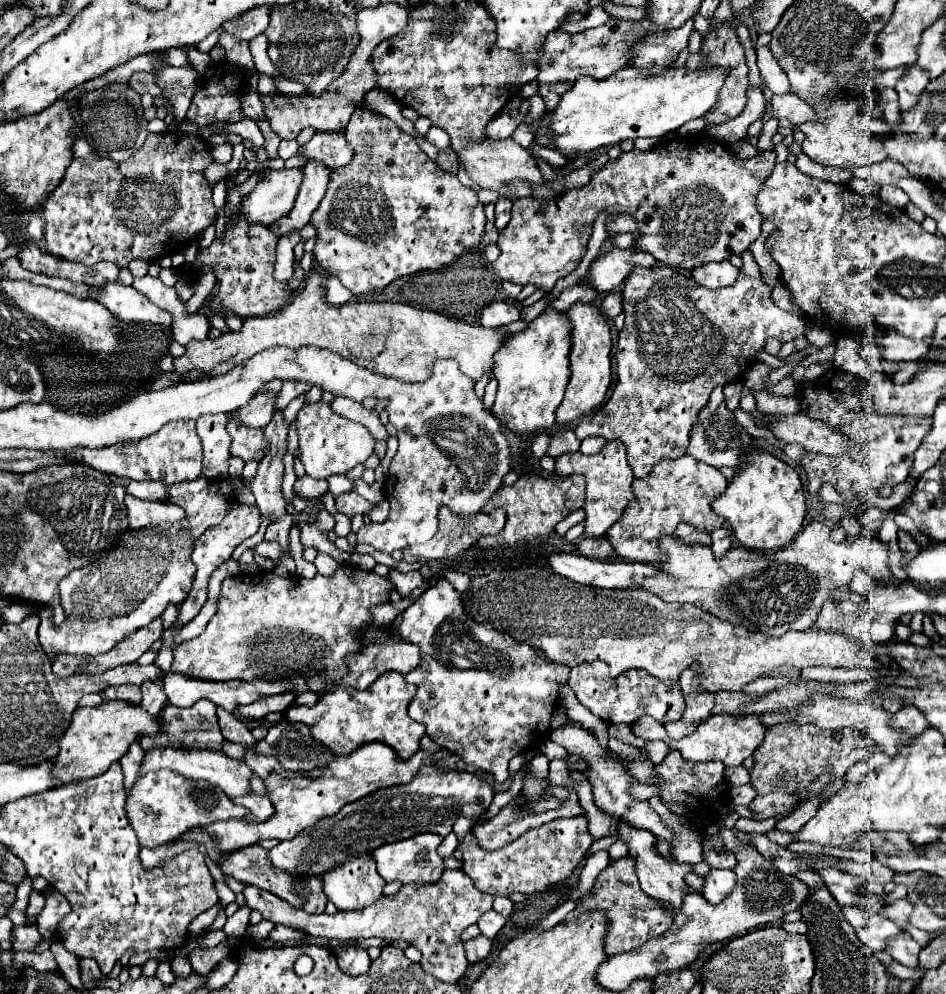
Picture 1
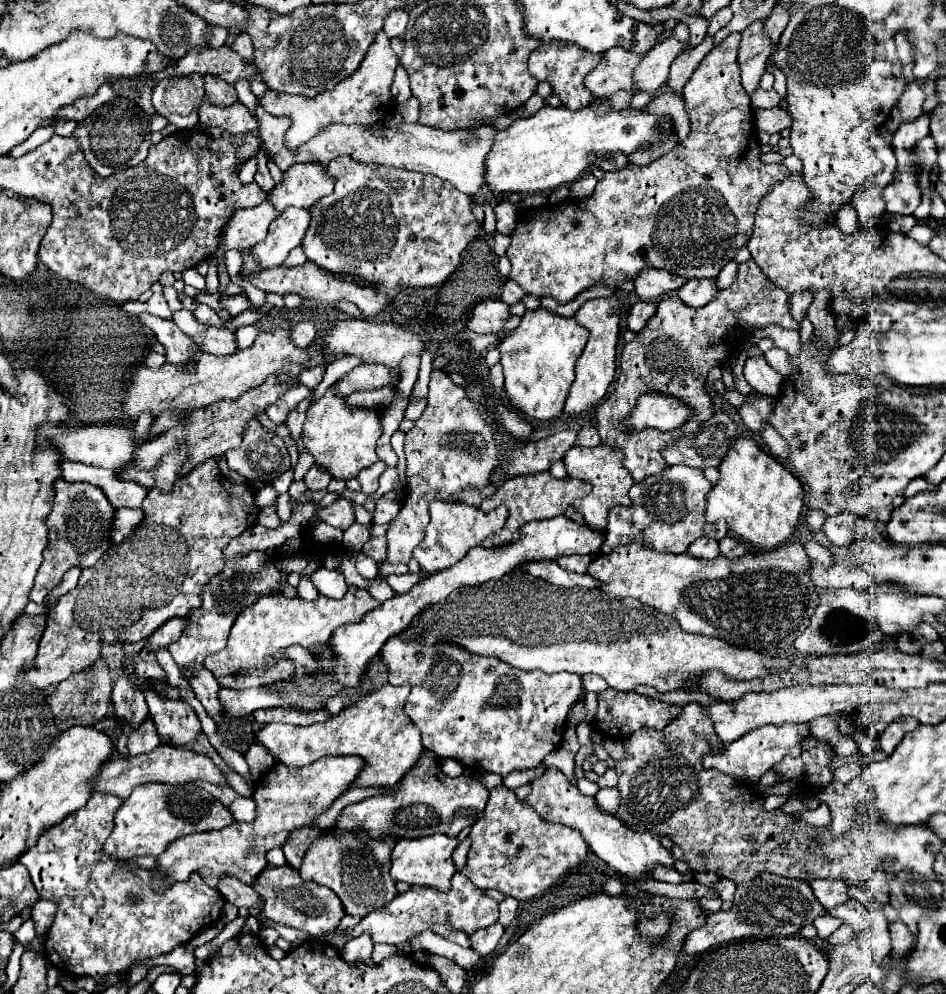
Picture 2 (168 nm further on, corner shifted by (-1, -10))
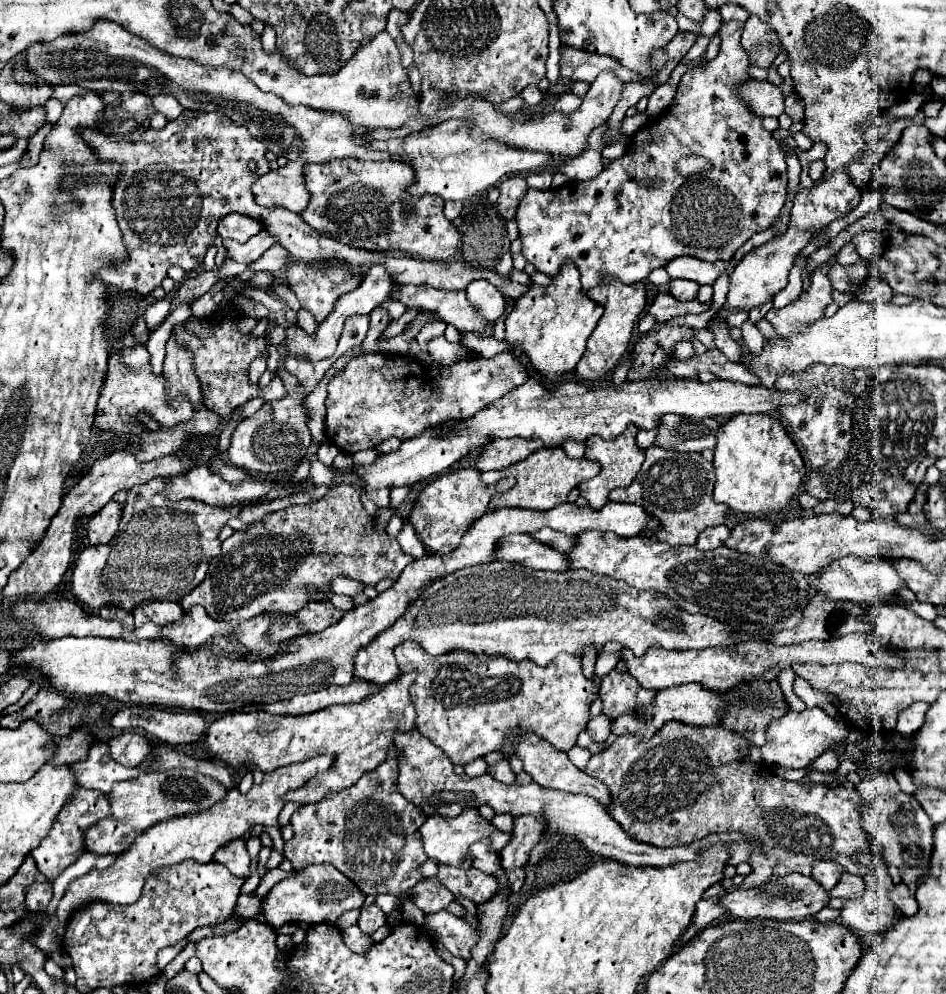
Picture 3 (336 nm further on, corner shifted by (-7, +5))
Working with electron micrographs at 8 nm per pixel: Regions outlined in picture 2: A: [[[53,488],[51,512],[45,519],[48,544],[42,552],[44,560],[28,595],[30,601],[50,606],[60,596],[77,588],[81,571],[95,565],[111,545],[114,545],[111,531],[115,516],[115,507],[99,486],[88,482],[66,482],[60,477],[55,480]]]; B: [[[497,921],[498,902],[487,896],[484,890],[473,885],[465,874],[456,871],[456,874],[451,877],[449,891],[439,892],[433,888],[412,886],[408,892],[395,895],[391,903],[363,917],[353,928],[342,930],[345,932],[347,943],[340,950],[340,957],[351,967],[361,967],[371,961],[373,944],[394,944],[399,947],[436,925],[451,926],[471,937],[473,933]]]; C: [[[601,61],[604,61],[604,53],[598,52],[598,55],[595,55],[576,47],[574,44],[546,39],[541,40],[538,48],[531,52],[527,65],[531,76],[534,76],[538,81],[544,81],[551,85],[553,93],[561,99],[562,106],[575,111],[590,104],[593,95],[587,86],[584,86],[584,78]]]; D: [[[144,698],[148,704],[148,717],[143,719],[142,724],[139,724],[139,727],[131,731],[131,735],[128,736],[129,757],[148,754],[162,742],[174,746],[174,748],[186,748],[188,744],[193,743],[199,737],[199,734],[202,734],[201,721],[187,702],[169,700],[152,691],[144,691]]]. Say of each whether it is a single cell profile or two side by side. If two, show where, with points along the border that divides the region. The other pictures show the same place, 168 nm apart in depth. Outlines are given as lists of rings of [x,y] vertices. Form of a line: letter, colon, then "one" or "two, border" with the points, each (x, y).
A: two, border (81, 570), (76, 566), (71, 567), (46, 596), (47, 603)
B: two, border (347, 942), (352, 937), (365, 932), (373, 943)
C: one
D: two, border (148, 717), (152, 719), (157, 735), (163, 741)

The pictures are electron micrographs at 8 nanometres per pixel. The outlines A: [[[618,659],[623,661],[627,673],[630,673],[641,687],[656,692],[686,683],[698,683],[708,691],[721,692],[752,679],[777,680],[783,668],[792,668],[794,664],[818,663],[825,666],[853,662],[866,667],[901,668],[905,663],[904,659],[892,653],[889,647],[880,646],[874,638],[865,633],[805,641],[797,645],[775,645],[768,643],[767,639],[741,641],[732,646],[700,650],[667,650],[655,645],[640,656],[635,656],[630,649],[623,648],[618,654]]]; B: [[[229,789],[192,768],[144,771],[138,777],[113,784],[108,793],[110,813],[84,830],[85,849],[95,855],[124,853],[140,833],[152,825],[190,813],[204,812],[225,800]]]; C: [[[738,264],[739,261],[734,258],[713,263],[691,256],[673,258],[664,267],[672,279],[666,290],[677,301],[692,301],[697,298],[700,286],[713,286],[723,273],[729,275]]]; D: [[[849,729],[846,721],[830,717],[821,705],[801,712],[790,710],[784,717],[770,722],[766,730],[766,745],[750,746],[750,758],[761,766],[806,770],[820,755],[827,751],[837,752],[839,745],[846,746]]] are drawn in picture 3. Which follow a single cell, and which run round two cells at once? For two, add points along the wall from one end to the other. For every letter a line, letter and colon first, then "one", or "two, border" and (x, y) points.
A: one
B: one
C: two, border (672, 280), (676, 278), (688, 279), (700, 285)
D: one

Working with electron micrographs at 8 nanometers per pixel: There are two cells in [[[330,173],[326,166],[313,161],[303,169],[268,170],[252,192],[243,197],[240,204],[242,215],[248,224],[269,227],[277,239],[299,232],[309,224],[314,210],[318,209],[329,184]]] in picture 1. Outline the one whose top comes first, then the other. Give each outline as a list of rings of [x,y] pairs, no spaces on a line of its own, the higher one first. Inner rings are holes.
[[[313,161],[303,168],[303,180],[293,208],[284,218],[269,226],[274,237],[282,239],[288,234],[299,232],[309,224],[314,210],[318,209],[326,193],[330,173],[331,170],[326,169],[326,166]]]
[[[303,169],[268,170],[250,194],[243,197],[240,210],[251,225],[269,227],[293,208],[303,180]]]

